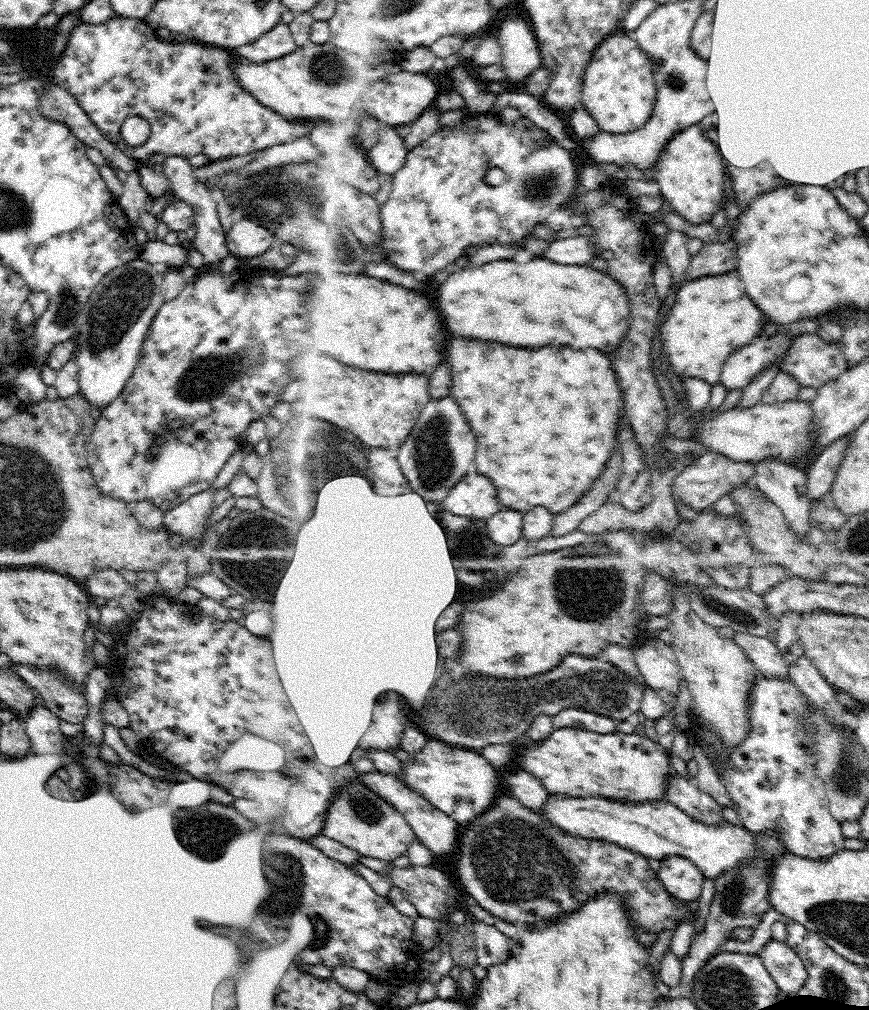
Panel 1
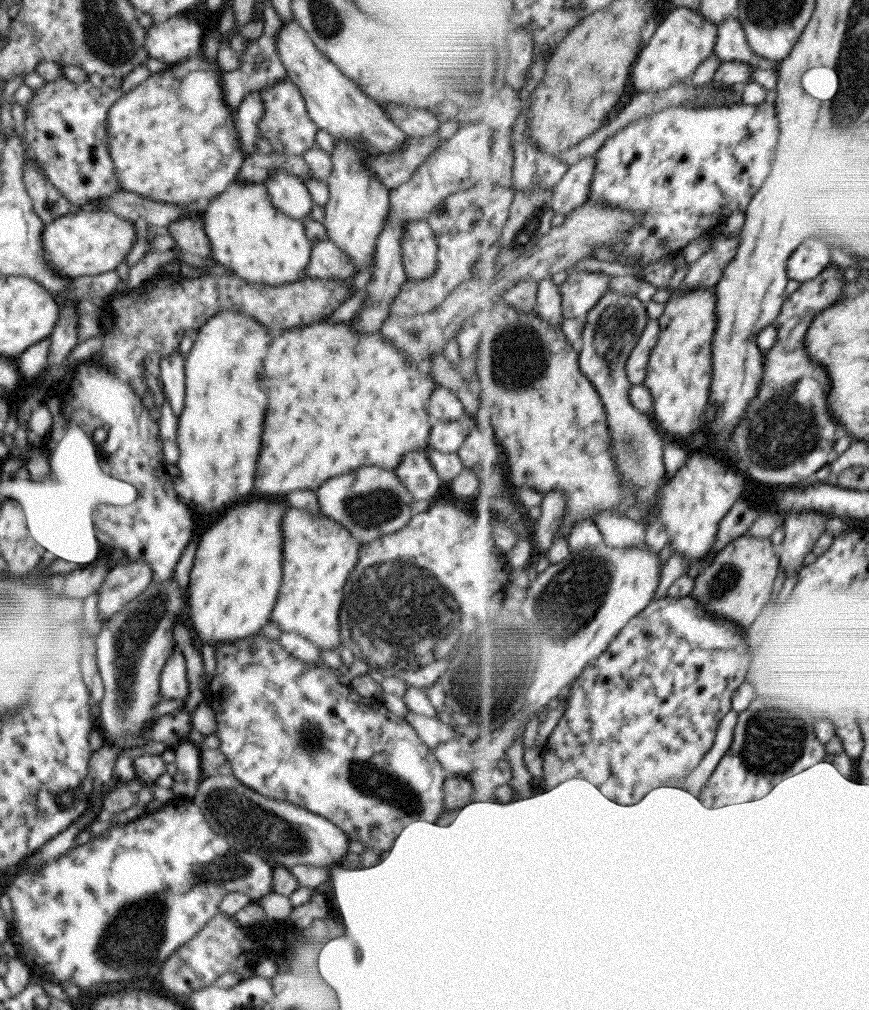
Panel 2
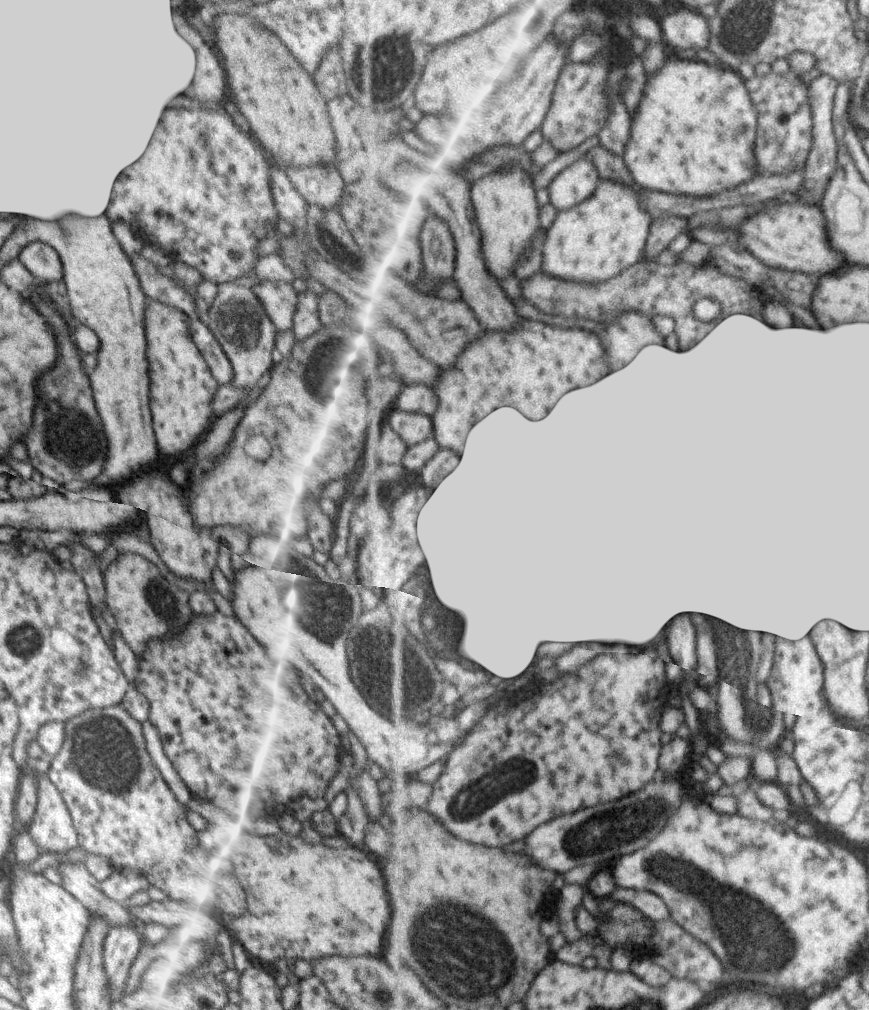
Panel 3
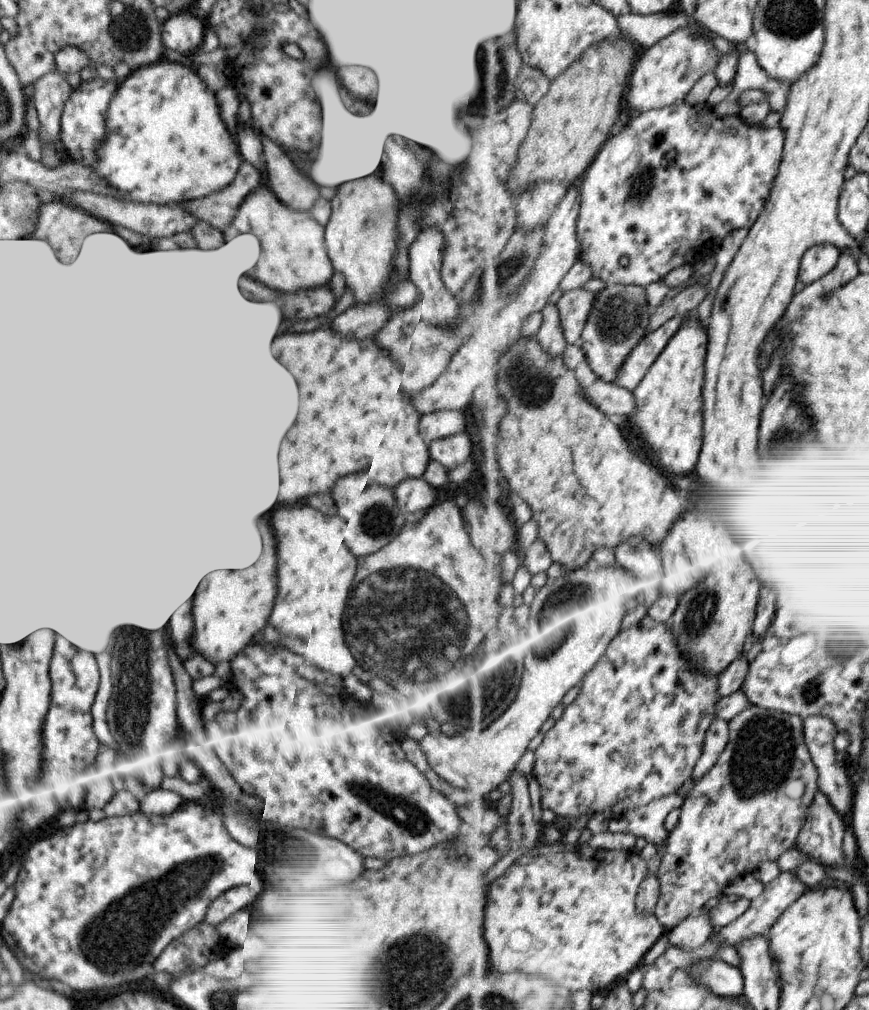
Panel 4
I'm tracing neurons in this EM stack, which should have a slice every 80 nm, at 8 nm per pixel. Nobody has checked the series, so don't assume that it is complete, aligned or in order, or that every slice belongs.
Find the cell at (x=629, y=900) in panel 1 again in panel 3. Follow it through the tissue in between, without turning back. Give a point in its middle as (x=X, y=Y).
(x=67, y=443)

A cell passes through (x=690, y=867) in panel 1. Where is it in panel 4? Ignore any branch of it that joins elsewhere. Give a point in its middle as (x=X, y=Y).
(x=821, y=259)

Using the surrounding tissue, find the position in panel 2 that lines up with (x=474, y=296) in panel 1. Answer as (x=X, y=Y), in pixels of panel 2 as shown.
(x=218, y=460)

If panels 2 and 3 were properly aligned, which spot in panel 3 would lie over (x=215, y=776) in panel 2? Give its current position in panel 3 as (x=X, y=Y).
(x=668, y=773)

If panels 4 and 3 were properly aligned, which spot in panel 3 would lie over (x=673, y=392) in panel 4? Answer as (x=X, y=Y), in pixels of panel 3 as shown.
(x=185, y=388)

